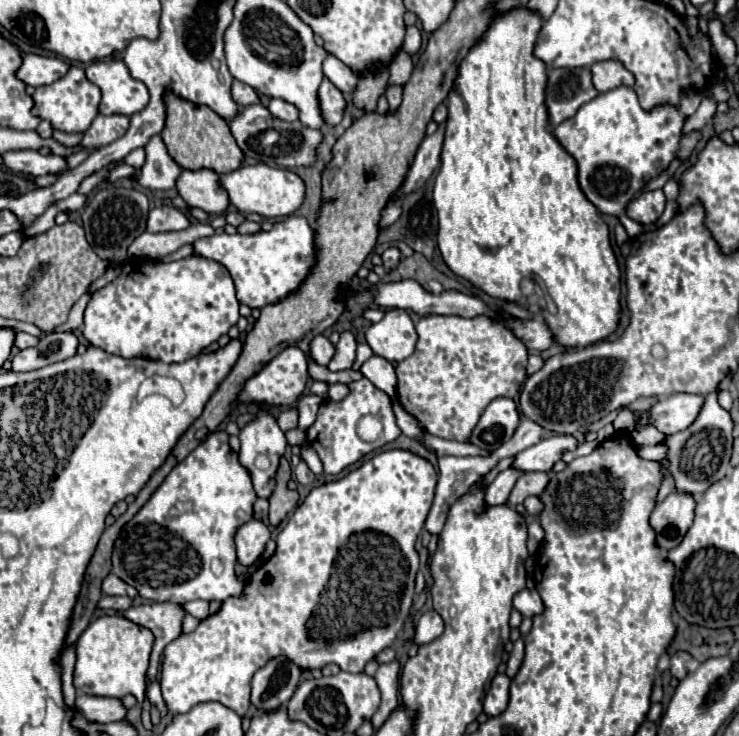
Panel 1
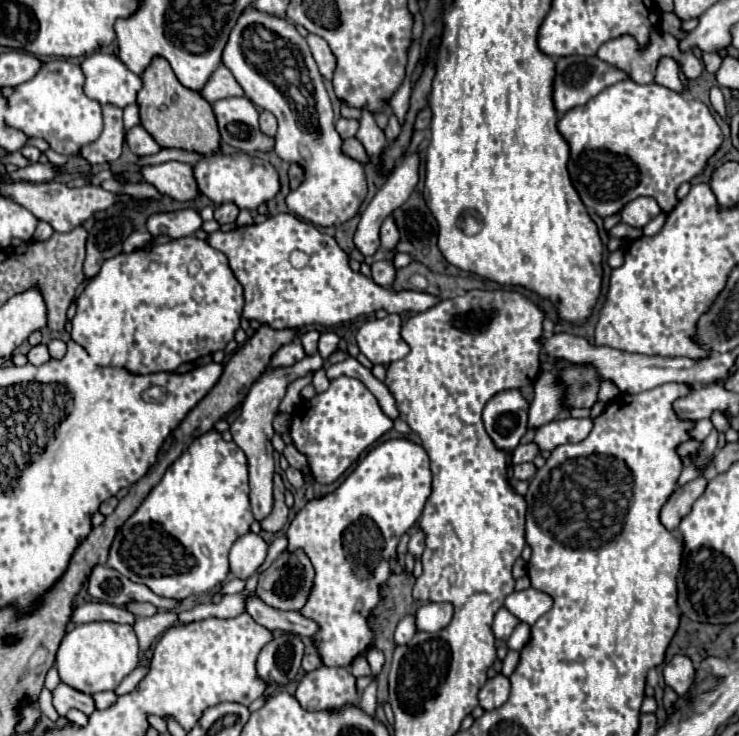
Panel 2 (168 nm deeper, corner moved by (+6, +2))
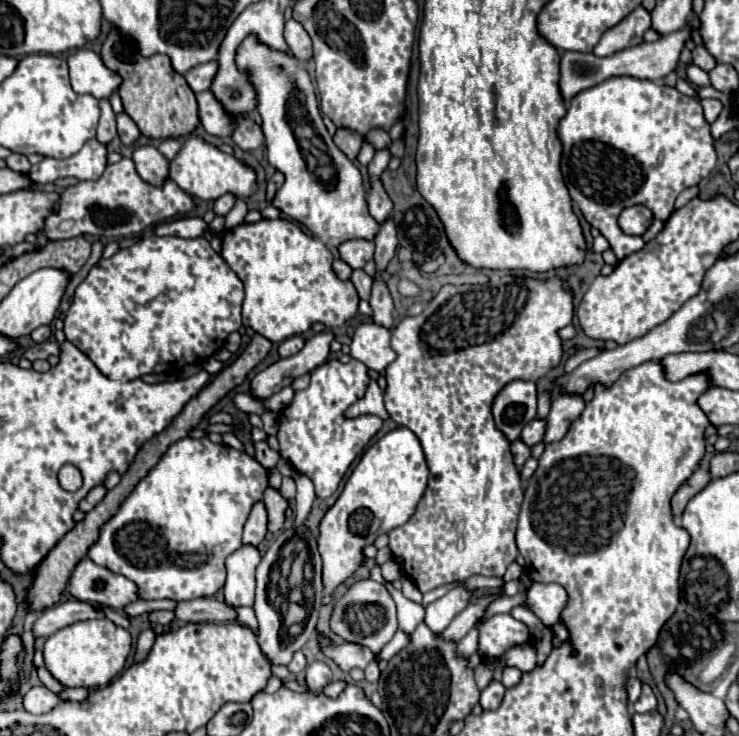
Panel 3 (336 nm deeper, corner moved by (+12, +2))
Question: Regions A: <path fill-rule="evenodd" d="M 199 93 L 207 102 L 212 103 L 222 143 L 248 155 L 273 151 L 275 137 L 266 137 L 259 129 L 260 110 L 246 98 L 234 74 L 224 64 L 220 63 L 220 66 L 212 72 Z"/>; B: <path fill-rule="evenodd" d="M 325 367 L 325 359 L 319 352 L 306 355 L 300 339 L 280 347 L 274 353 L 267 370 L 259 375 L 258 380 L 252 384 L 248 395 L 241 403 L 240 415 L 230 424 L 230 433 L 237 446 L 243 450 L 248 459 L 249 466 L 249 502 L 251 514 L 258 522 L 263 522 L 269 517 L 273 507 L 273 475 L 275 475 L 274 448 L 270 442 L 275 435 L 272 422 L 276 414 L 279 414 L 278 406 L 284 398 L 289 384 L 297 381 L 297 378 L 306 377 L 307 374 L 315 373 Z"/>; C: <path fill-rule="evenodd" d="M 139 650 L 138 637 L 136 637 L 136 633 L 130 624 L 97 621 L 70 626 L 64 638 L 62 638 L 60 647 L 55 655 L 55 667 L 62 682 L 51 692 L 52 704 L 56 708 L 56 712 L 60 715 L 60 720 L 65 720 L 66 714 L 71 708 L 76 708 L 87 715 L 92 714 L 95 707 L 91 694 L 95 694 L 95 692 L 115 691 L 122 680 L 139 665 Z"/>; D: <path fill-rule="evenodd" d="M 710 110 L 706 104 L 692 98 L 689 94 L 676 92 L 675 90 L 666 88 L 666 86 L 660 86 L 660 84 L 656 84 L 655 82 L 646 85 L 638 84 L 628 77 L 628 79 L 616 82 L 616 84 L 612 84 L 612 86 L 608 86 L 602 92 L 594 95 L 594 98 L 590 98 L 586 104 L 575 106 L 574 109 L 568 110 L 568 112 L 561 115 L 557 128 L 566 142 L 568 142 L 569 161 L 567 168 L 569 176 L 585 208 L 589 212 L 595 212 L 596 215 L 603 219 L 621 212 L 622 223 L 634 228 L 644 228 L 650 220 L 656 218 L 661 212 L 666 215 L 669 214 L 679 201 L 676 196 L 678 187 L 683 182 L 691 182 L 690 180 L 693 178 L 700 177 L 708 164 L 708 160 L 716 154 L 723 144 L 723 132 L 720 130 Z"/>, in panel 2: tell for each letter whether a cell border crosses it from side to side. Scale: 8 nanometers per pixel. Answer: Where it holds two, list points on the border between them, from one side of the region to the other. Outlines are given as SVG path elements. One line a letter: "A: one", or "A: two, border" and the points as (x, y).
A: two, border (244, 95), (222, 97), (212, 103)
B: two, border (307, 355), (304, 355), (291, 365), (269, 367)
C: two, border (62, 683), (70, 685), (83, 693), (90, 694)
D: two, border (621, 211), (632, 199), (638, 196), (651, 197), (661, 211)

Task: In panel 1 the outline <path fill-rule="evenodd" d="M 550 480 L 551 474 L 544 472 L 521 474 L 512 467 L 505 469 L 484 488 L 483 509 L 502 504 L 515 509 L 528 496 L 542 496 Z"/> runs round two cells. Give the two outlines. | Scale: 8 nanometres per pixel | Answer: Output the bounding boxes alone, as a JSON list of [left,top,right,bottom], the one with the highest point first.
[[483,467,521,509],[506,472,551,509]]

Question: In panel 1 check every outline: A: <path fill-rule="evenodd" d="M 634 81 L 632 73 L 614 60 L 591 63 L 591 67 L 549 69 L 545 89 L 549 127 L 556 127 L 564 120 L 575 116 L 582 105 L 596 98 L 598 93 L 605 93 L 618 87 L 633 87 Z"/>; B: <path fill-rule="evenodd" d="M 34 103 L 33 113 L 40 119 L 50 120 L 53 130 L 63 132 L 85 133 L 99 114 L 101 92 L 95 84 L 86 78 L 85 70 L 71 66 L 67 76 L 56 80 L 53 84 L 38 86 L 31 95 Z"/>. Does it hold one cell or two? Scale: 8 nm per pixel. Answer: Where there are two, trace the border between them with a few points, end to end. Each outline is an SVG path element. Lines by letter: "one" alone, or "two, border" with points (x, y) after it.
A: two, border (590, 67), (592, 86), (599, 92)
B: one

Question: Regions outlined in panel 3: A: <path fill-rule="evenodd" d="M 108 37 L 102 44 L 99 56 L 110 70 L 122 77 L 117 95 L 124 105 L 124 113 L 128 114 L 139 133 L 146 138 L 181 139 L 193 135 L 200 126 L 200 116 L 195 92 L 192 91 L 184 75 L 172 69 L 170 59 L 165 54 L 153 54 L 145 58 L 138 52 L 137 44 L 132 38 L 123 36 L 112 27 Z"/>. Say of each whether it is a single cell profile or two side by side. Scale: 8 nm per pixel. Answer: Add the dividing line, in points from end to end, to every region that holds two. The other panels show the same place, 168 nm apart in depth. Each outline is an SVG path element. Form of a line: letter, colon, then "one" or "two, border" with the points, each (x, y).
A: one

